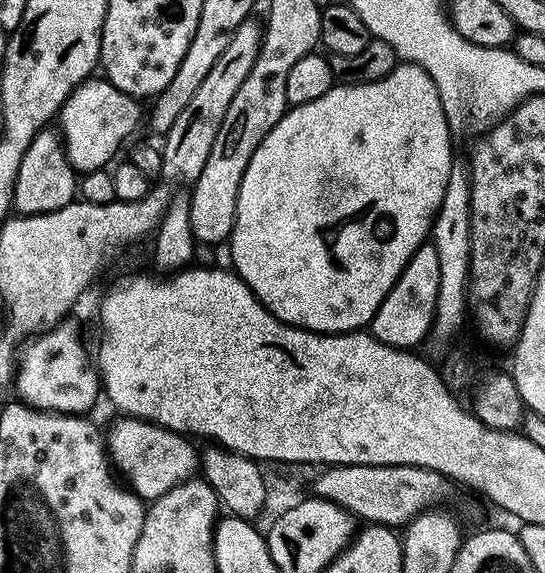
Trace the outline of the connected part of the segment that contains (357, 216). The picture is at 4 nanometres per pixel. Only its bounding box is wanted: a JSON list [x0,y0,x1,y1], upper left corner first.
[228,62,456,334]

